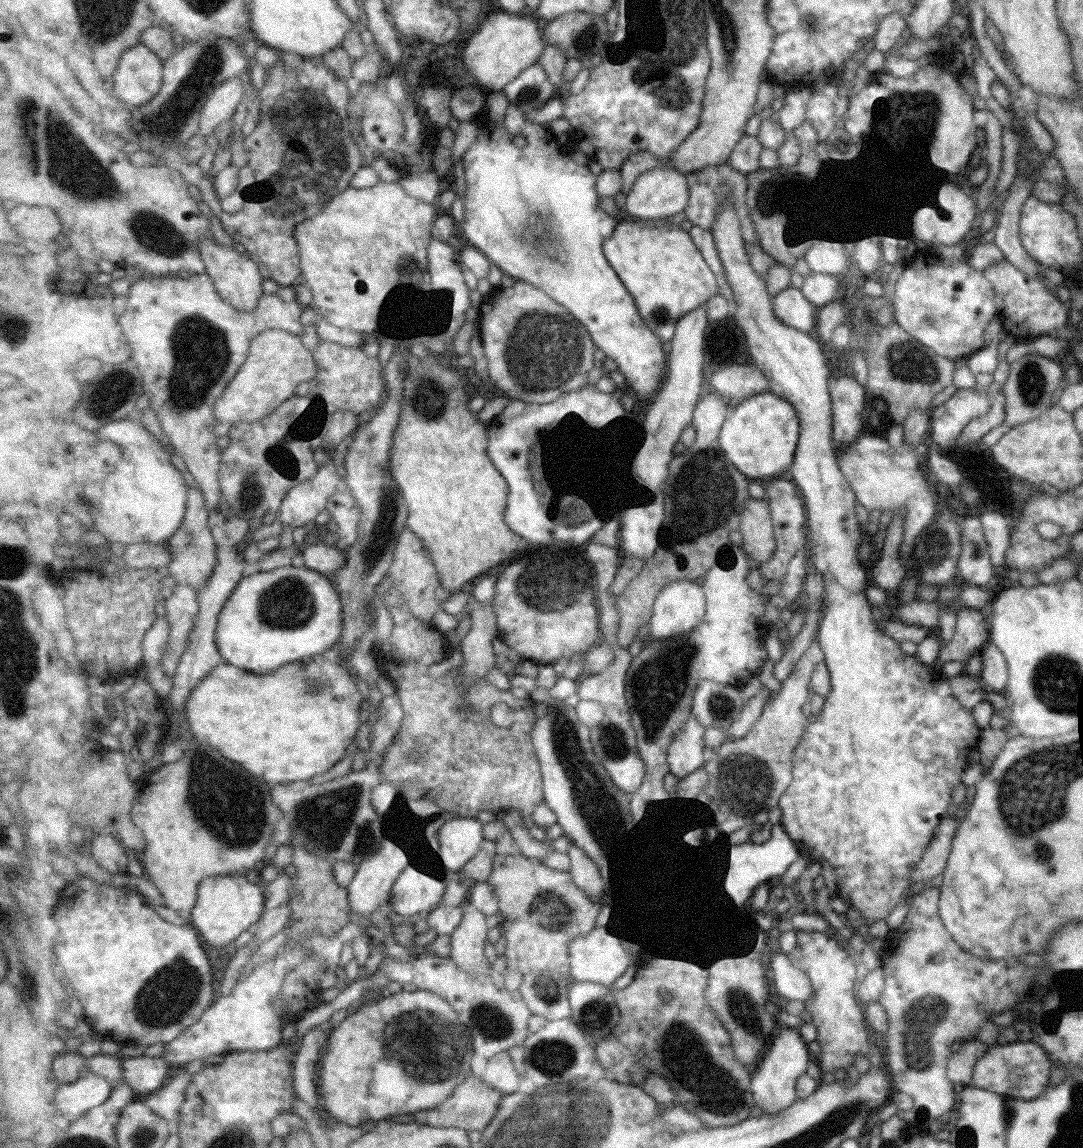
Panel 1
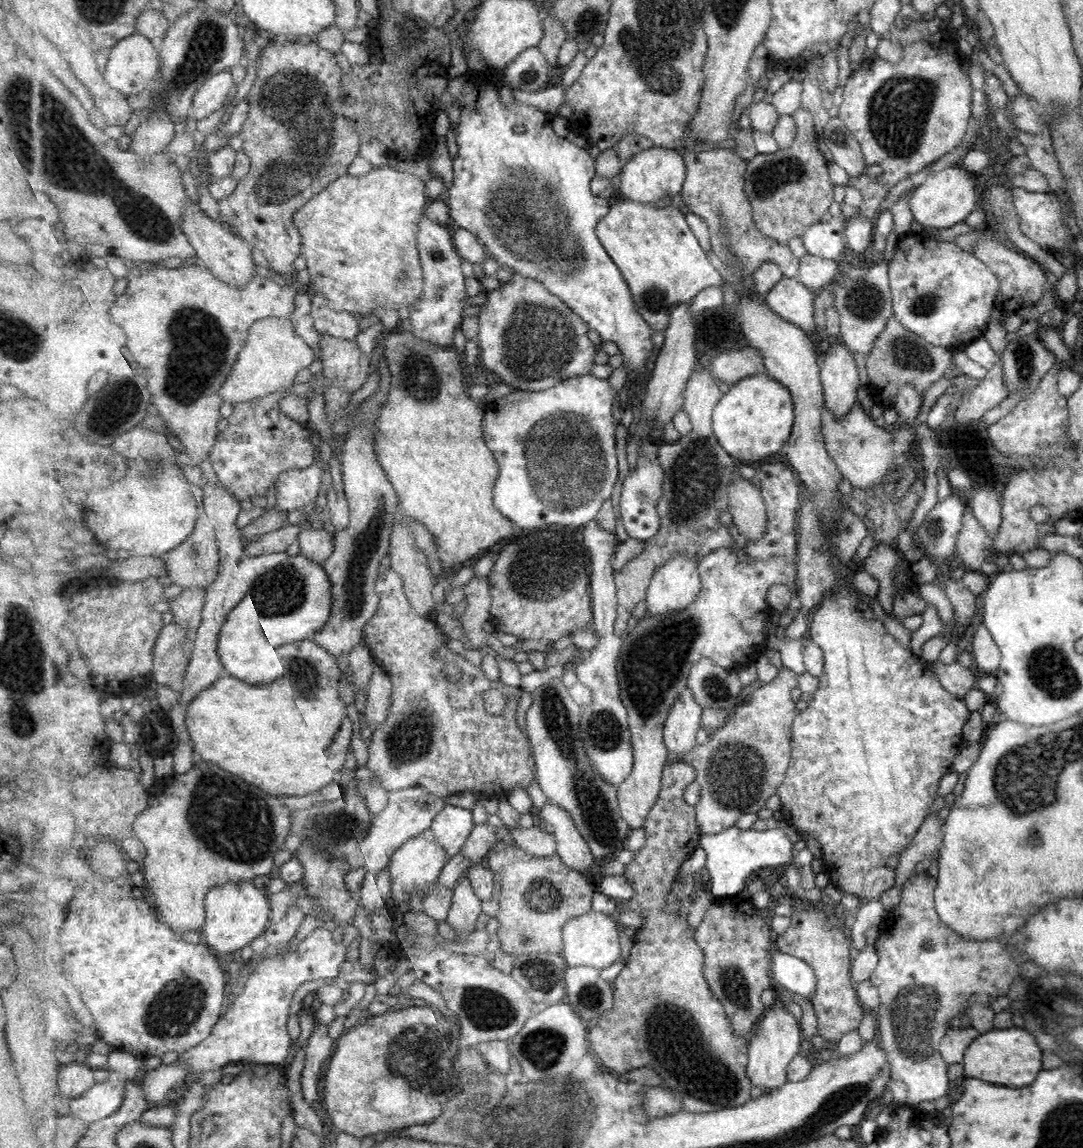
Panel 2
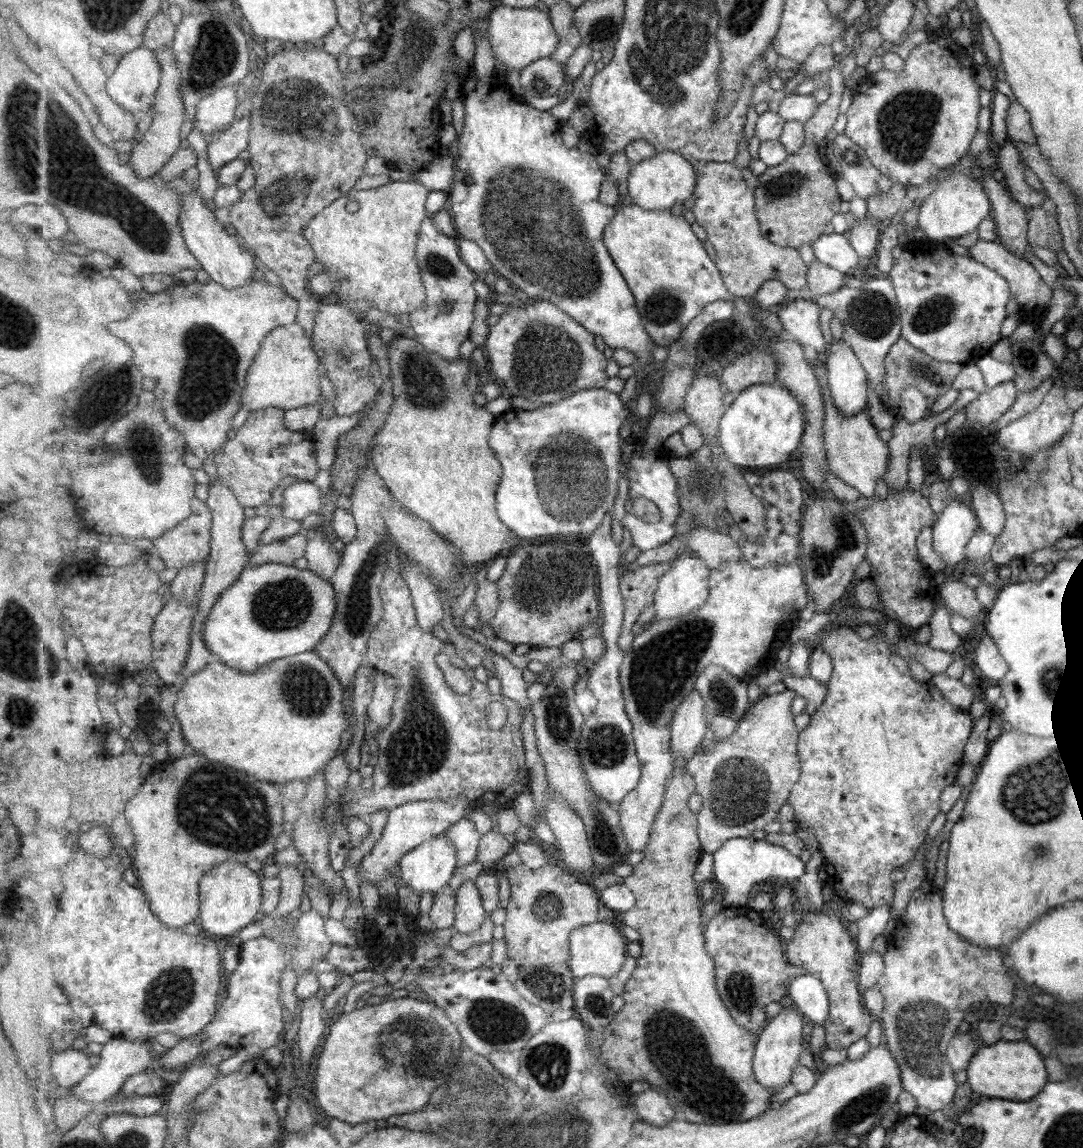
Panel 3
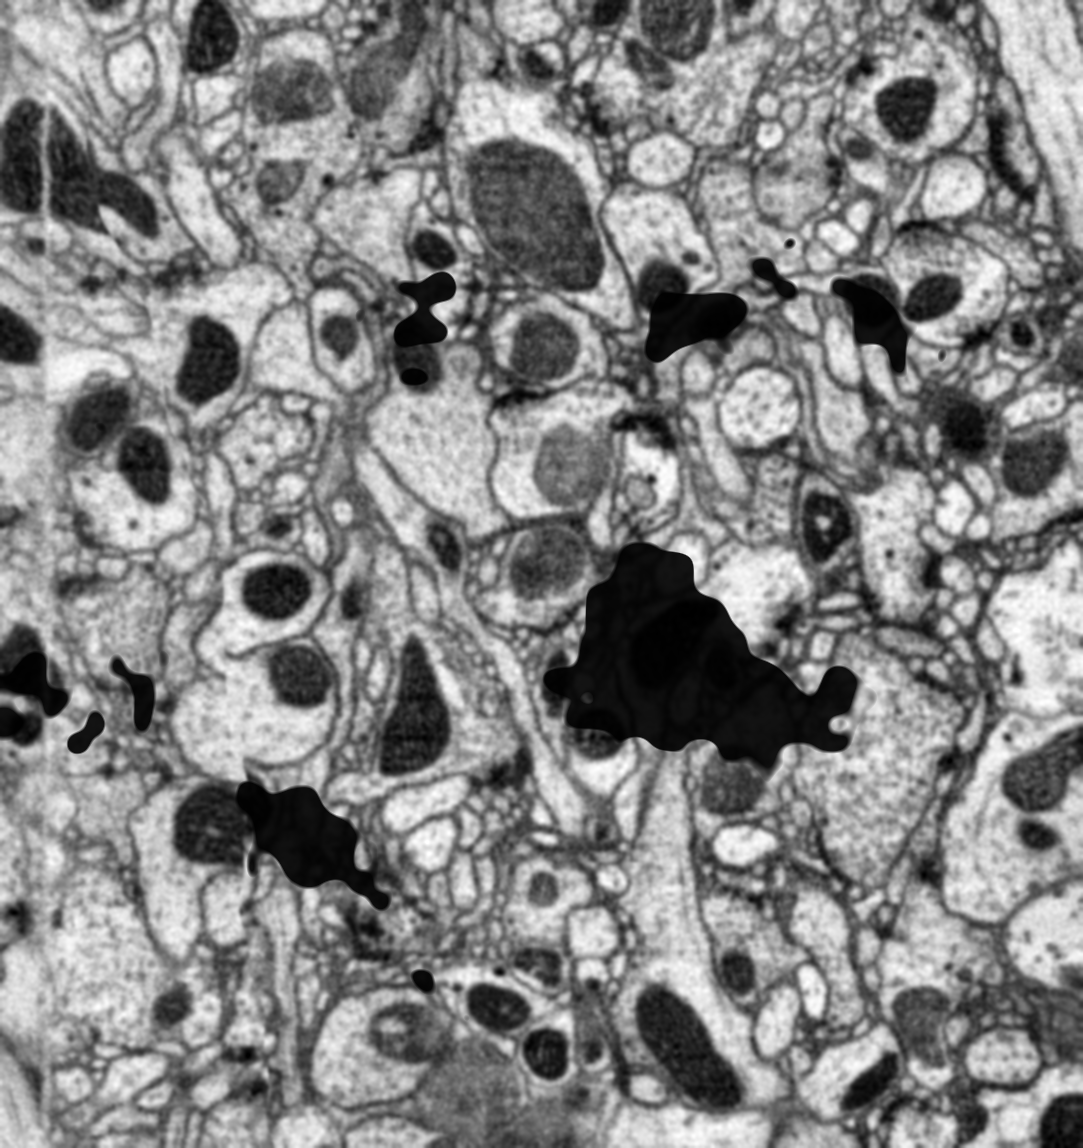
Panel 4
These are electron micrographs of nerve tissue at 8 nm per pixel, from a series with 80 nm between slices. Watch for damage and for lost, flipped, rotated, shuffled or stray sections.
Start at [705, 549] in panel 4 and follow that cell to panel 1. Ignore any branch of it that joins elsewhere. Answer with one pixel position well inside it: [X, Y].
[681, 608]

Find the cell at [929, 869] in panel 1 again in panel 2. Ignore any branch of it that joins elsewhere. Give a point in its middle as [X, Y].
[928, 841]

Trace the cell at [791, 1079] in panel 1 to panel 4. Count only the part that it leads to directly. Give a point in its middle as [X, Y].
[775, 1031]

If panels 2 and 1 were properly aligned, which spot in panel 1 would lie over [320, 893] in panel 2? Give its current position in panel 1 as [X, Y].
[314, 880]

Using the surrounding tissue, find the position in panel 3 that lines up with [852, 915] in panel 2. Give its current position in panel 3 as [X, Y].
[858, 928]

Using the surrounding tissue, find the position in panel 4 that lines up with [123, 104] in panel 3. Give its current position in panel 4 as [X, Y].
[120, 89]

